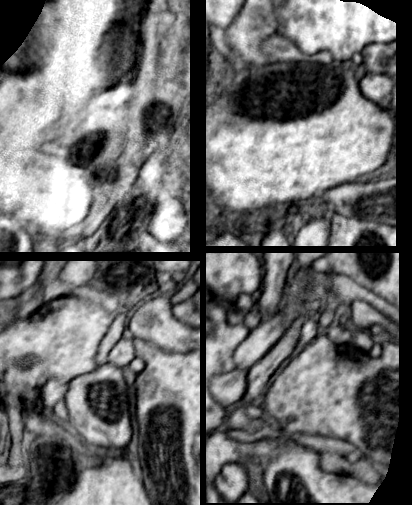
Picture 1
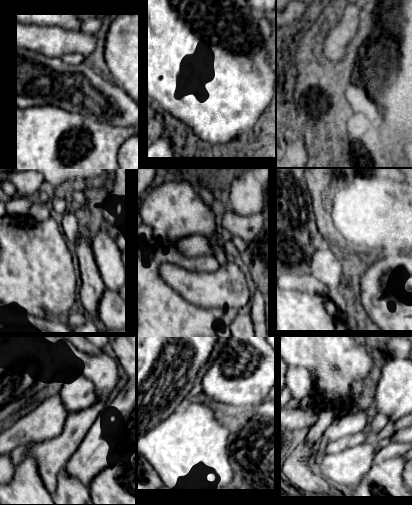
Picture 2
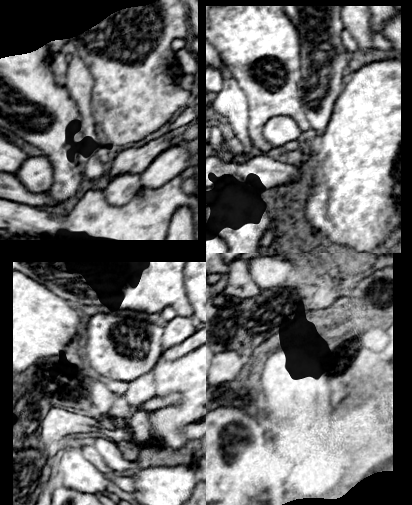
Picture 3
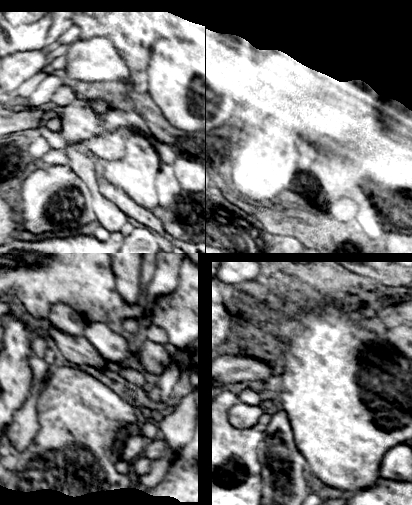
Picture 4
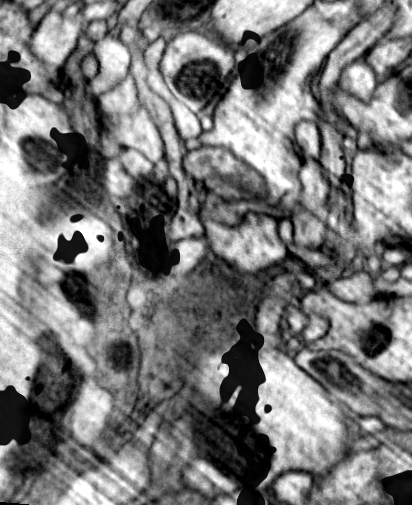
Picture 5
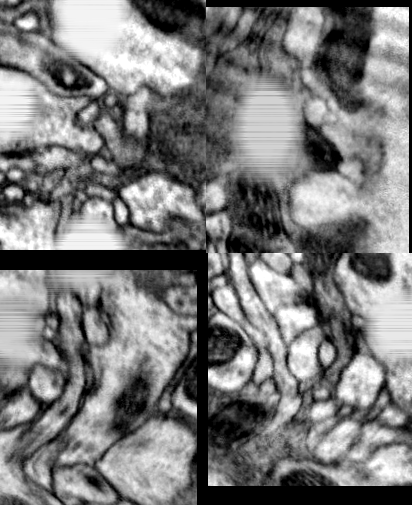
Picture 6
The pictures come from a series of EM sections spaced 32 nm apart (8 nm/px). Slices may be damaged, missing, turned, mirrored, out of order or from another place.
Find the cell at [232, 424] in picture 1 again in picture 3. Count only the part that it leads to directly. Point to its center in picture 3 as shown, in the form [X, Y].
[95, 169]

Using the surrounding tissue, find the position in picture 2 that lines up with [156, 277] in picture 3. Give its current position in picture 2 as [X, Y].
[185, 332]

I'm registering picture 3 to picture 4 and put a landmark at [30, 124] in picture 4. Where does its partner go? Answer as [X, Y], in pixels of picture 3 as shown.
[94, 421]

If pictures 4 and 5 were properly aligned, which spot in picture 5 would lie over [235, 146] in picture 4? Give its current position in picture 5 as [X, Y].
[68, 205]

